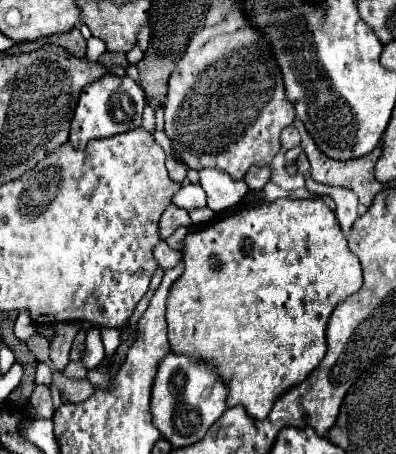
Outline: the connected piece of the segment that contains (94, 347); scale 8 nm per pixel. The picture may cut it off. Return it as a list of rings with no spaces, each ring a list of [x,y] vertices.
[[[91,328],[87,332],[87,350],[85,350],[85,356],[83,356],[83,364],[91,370],[95,368],[97,364],[103,362],[105,358],[105,348],[103,348],[103,340],[101,340],[101,330],[99,328]]]

